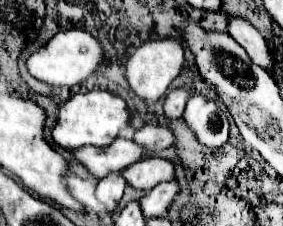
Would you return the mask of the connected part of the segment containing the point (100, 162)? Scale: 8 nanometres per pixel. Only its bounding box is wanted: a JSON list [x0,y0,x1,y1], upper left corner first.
[73,139,147,177]

